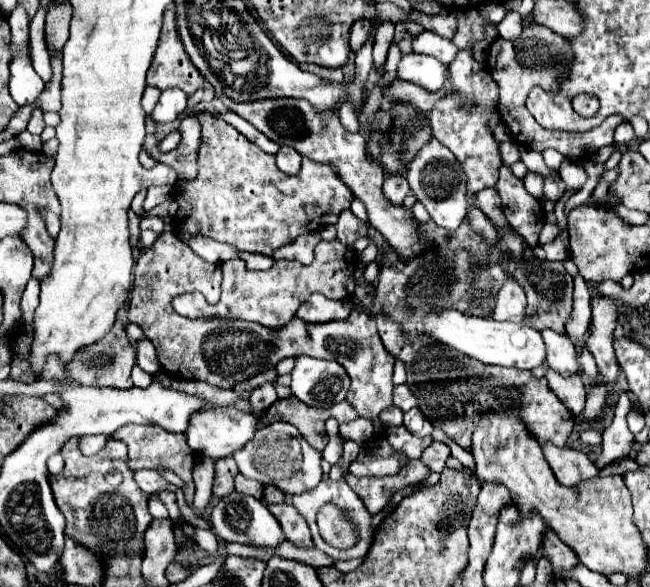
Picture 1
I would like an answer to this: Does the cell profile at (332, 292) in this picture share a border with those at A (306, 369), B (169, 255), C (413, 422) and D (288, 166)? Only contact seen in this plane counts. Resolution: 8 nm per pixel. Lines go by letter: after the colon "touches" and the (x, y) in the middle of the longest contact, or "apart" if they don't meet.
A: apart
B: touches (253, 321)
C: apart
D: apart

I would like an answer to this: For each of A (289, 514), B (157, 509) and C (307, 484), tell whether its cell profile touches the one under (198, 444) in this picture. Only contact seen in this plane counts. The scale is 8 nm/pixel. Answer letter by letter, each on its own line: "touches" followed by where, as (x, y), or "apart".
A: apart
B: apart
C: touches (243, 445)

